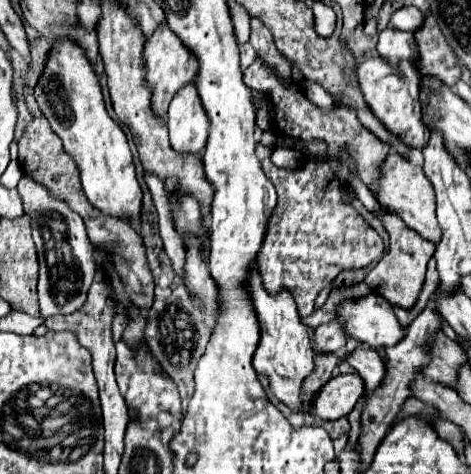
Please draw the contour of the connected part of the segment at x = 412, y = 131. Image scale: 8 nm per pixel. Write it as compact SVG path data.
M370 58L356 68L356 78L364 102L368 104L372 114L386 126L388 132L398 136L398 140L410 150L424 148L428 144L430 130L422 124L422 110L418 102L420 74L410 62L402 62L400 68L390 68L390 64L386 64L382 58Z

